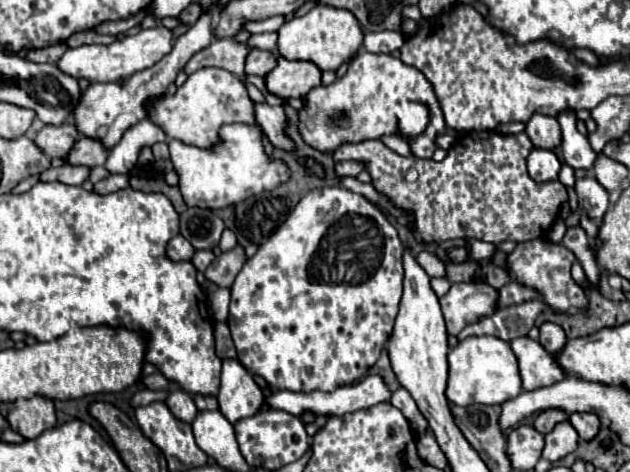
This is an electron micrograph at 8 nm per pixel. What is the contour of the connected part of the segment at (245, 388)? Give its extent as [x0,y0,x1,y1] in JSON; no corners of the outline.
[218,359,266,423]

